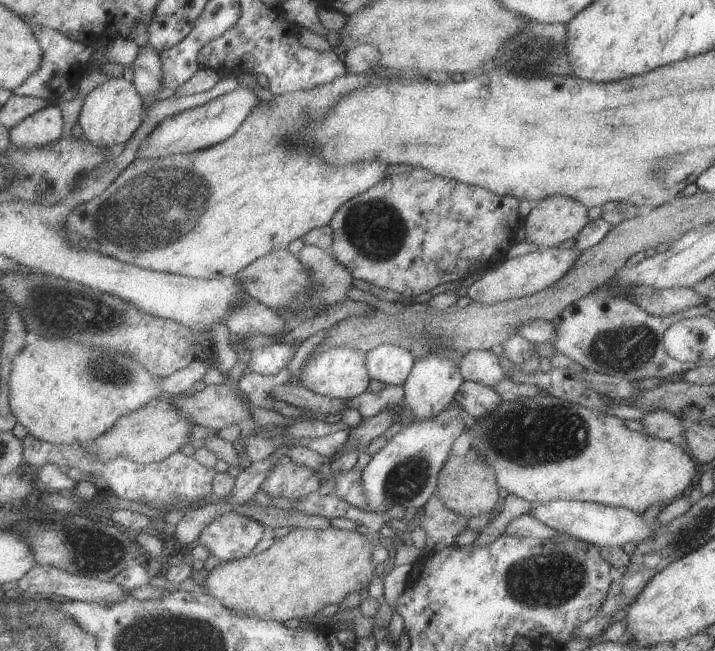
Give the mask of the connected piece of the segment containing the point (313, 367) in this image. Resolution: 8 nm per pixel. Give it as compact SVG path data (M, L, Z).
M331 348L323 354L317 354L309 360L309 364L303 364L299 370L301 385L311 388L317 394L329 396L329 398L343 398L351 400L364 392L369 391L371 374L367 368L367 353L356 348Z

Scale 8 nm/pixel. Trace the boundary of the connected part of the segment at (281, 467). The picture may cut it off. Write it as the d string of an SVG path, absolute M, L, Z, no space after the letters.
M281 456L277 468L269 472L269 478L261 486L273 498L301 500L317 492L324 482L324 474L313 468L295 464L289 456Z

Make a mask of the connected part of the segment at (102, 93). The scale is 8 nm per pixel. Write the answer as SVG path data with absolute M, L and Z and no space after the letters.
M109 77L104 85L97 86L83 100L78 118L79 124L86 136L95 146L117 149L124 147L129 140L138 135L147 126L144 98L134 82L125 78Z

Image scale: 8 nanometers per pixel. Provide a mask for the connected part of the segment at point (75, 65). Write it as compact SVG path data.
M33 26L35 36L39 38L45 56L43 56L43 64L41 70L35 72L35 76L31 76L27 82L21 84L19 88L14 90L14 94L19 96L39 97L45 100L51 100L53 104L61 101L61 96L70 88L79 85L80 78L85 74L86 70L93 68L93 56L95 50L93 45L87 44L84 41L75 41L70 36L65 36L62 32L54 28L46 26Z

